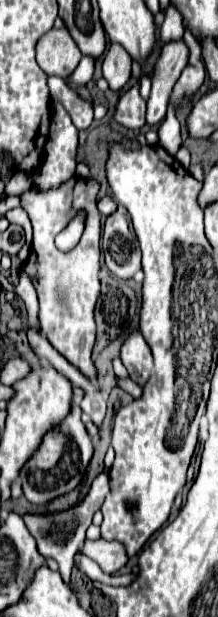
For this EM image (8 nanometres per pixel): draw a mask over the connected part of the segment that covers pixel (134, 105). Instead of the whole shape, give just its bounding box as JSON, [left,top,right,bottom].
[114,84,146,130]

